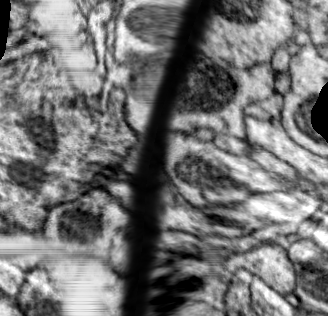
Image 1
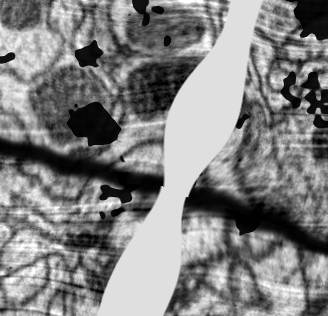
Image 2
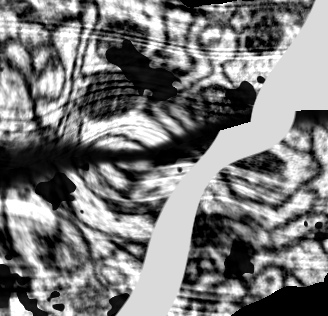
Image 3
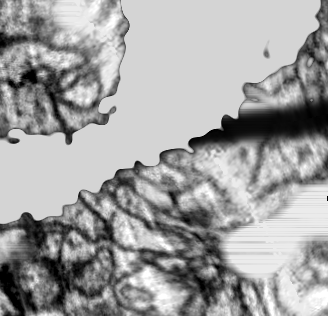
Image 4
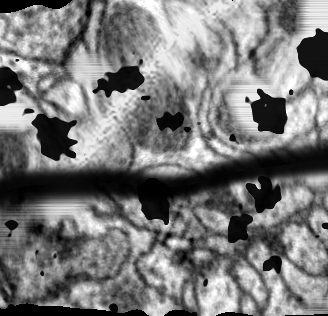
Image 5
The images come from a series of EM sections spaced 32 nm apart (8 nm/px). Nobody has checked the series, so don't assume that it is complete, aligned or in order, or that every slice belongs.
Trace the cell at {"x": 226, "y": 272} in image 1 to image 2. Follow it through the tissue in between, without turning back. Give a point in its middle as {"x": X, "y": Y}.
{"x": 29, "y": 244}

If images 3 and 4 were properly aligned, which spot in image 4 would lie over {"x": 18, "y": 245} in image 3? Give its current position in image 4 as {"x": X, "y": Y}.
{"x": 59, "y": 271}

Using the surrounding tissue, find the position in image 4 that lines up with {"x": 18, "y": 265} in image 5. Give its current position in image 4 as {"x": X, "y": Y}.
{"x": 27, "y": 279}

